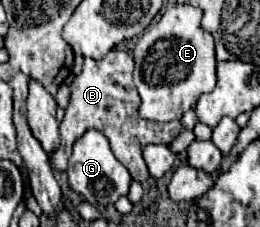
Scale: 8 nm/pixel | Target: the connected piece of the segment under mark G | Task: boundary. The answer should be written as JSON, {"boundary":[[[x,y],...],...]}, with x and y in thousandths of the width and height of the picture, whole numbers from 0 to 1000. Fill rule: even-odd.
{"boundary":[[[338,573],[331,590],[315,590],[292,617],[254,767],[262,767],[269,828],[292,855],[308,855],[331,890],[346,890],[354,907],[377,907],[377,916],[438,899],[462,863],[485,863],[500,802],[508,802],[492,749],[431,678],[415,608],[377,573]]]}

